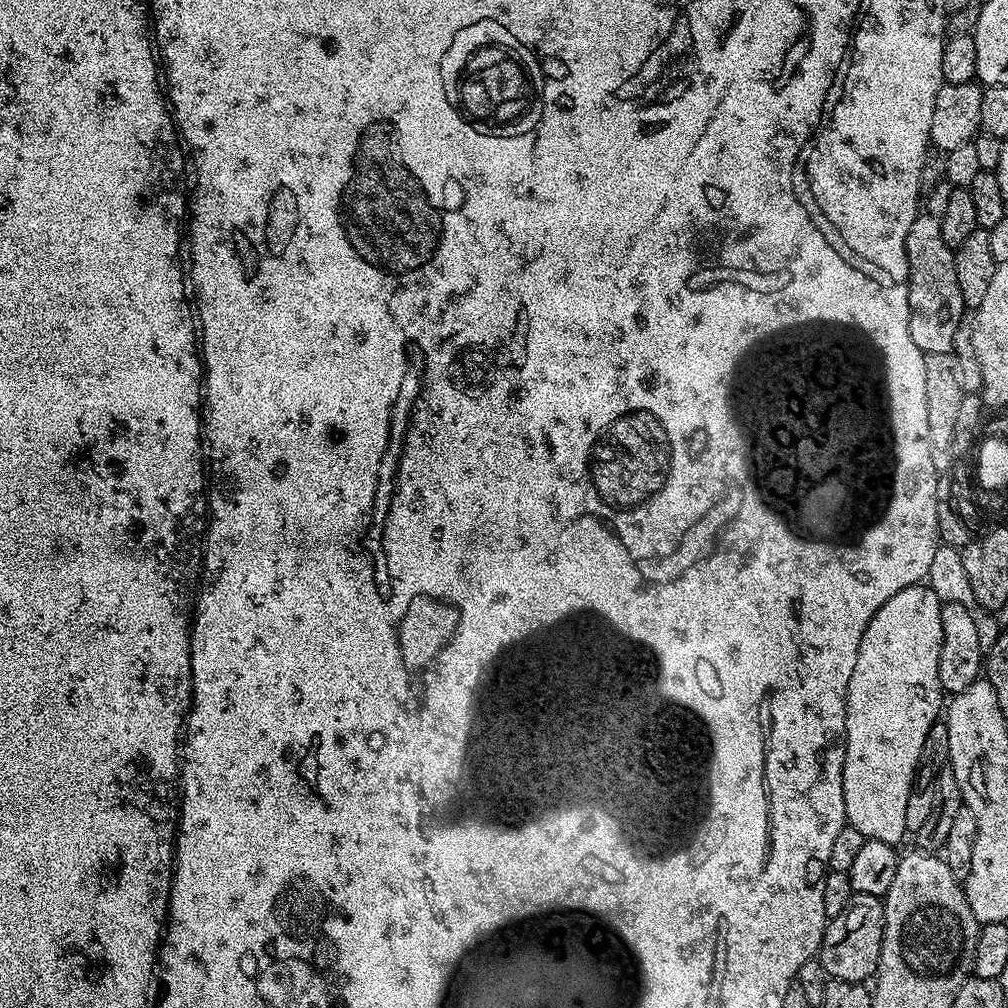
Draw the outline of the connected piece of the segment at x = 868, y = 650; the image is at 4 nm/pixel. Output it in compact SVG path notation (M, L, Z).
M927 583L912 584L906 590L898 590L874 618L870 618L870 626L866 626L866 634L862 634L862 646L858 646L858 662L854 662L854 674L850 674L850 686L846 694L846 758L844 759L844 801L846 802L847 823L863 834L865 840L877 840L887 844L899 845L899 840L906 836L906 798L910 798L912 781L916 778L916 769L920 767L922 742L926 742L926 734L930 734L930 726L941 719L942 709L946 704L946 693L940 686L938 678L938 654L942 650L942 601L938 594Z

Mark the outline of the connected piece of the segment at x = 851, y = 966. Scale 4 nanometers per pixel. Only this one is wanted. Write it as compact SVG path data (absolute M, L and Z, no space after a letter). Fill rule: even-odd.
M855 894L851 904L842 914L827 921L824 937L820 943L818 959L829 978L842 982L871 981L882 954L882 930L884 929L884 905L881 897L870 894Z

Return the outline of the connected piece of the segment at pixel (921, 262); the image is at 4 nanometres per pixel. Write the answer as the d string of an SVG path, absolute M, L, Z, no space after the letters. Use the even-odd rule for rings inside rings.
M918 214L914 222L910 222L910 234L906 234L906 258L910 338L914 338L914 346L925 354L953 351L957 347L956 335L960 332L960 323L966 320L966 309L962 302L962 289L958 286L956 253L946 238L942 238L939 216Z

